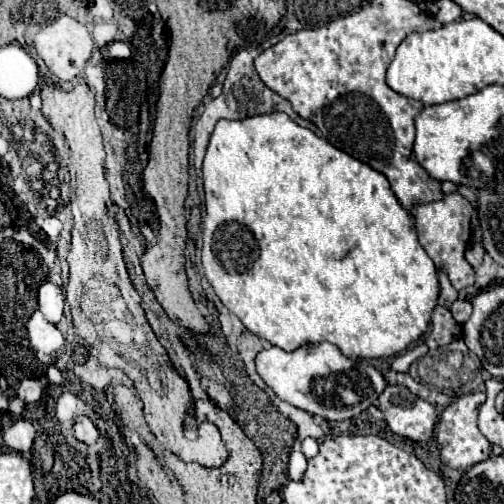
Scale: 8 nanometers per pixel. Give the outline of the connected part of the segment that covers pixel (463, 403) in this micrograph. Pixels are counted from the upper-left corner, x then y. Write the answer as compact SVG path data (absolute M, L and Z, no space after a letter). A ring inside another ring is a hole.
M478 390L478 392L456 398L456 402L448 404L446 410L442 412L442 418L438 424L438 444L440 444L440 458L448 466L466 470L466 468L472 468L474 464L490 458L492 444L478 430L478 410L480 410L480 404L484 404L484 402L486 402L486 394L482 390Z

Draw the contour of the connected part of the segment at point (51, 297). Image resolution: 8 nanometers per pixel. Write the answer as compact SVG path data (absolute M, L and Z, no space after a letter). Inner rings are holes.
M44 282L38 290L38 310L44 314L44 318L54 324L60 326L62 318L64 318L64 294L62 288L58 288L52 282Z

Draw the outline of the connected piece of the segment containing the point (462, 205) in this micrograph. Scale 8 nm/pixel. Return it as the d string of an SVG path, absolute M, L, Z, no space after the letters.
M446 194L444 200L436 204L422 204L412 210L412 216L416 220L416 230L418 238L428 252L428 256L434 260L436 268L442 268L448 272L450 282L456 290L468 288L474 284L474 268L466 262L464 250L470 242L470 216L472 216L472 206L466 198L460 194Z

